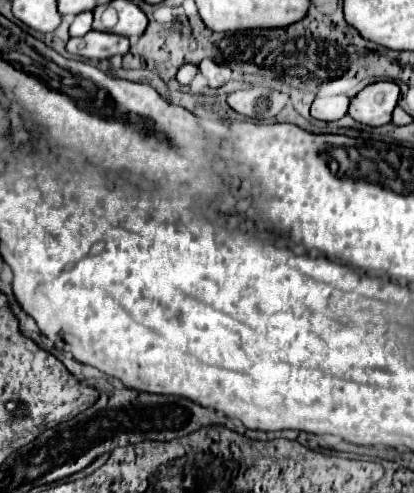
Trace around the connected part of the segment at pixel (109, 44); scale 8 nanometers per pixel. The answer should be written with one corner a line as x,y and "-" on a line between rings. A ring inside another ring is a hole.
89,31
85,37
69,39
67,51
83,59
111,59
113,55
125,55
129,51
129,39
113,33

